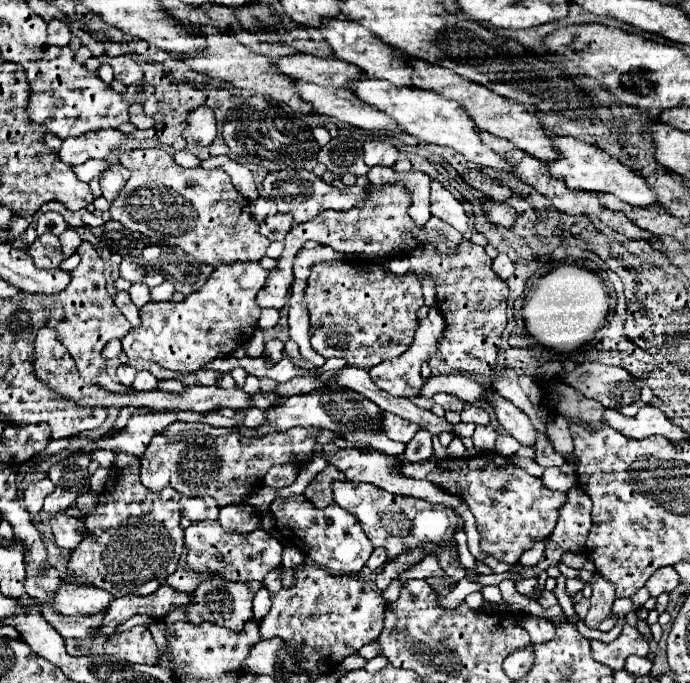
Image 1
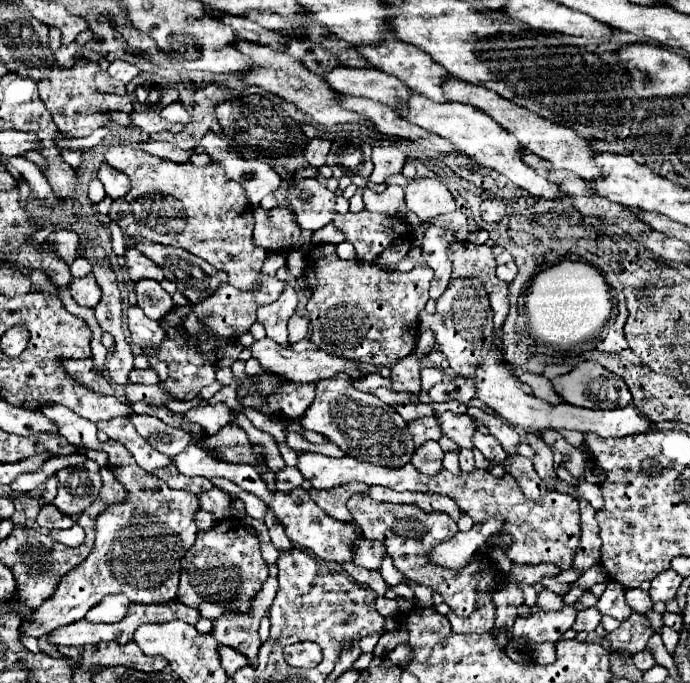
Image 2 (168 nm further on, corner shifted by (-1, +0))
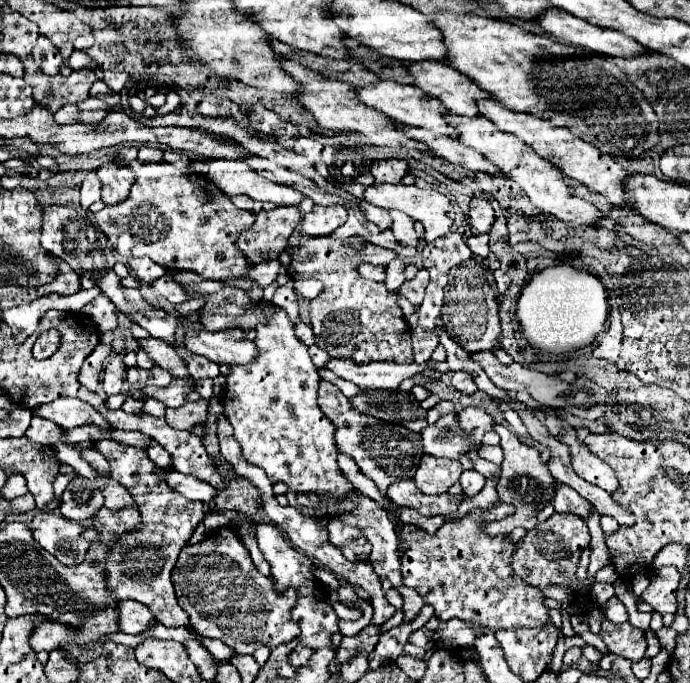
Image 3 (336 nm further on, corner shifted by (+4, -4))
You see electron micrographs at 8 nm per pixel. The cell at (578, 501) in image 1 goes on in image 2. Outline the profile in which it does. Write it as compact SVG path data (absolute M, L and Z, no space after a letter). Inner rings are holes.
M479 592L479 608L475 608L475 612L467 618L459 618L455 614L449 614L449 622L451 628L455 632L463 632L463 634L483 634L483 632L491 632L493 624L495 624L495 602L493 602L493 594L495 592Z

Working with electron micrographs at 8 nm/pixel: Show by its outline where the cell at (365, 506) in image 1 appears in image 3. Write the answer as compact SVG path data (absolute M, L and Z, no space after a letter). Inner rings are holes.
M496 502L492 508L474 508L470 510L468 516L446 522L434 536L428 536L416 526L410 524L400 524L398 526L398 536L402 540L404 552L402 552L402 582L424 598L424 604L434 608L434 616L440 622L446 622L450 618L460 618L472 624L480 624L478 636L484 634L488 628L490 630L500 630L500 628L520 628L520 626L542 626L550 624L548 608L544 606L544 596L538 588L526 584L510 566L510 558L514 554L514 542L510 536L482 536L482 524L488 524L490 520L502 520L508 514L514 514L512 504L502 504Z

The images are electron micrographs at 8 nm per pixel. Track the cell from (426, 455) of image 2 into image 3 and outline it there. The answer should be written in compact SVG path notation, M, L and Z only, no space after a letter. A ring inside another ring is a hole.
M426 454L420 460L414 482L422 494L434 496L446 492L452 484L456 484L462 472L464 468L460 462L450 458L434 458Z

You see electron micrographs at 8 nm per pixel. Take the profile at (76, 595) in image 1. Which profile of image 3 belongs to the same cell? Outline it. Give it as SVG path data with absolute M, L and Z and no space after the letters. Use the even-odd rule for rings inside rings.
M124 600L118 604L118 616L120 616L120 628L126 634L138 634L138 632L146 632L146 628L150 628L150 624L156 624L154 616L150 614L150 610L134 600Z

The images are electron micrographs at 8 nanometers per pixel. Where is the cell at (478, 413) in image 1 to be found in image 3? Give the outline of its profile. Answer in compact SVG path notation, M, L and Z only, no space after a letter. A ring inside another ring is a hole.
M496 424L494 430L500 434L502 442L502 450L504 450L504 462L502 462L502 476L496 484L498 490L498 500L500 502L508 502L508 504L534 504L538 508L538 512L552 502L554 498L554 484L556 478L550 474L550 468L546 462L540 460L540 452L534 446L526 446L522 444L516 434L512 434L510 430L506 430L504 426Z

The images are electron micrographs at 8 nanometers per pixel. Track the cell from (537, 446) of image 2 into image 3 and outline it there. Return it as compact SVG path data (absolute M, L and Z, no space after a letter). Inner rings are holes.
M556 484L554 496L554 510L556 512L572 512L580 518L588 518L592 514L592 504L584 500L576 490L566 484Z

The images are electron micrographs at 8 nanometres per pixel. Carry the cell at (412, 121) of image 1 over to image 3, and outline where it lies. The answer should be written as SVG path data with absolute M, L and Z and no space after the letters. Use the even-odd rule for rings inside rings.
M450 114L450 124L460 132L458 142L464 142L466 146L482 152L488 160L492 160L506 178L514 180L530 198L534 206L538 206L542 212L556 216L558 220L572 222L572 224L586 224L586 226L596 226L598 220L604 218L604 214L590 202L580 200L574 196L574 188L566 182L566 176L550 162L538 156L528 144L518 140L516 136L502 132L492 124L488 118L478 116L478 118L468 118L468 116L452 116Z

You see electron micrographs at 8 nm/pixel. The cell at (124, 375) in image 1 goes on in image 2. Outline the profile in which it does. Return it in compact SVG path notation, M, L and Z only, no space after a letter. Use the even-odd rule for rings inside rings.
M125 334L113 336L115 348L107 360L107 372L115 384L129 384L129 372L133 370L133 354L125 342Z

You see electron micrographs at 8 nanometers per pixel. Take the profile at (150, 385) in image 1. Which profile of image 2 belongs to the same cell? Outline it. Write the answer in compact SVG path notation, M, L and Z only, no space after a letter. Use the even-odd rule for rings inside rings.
M147 368L147 370L133 370L129 374L129 380L131 382L139 382L139 384L157 384L159 382L159 376L155 374L153 368Z

